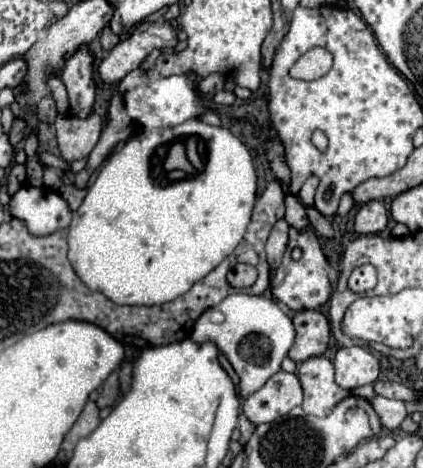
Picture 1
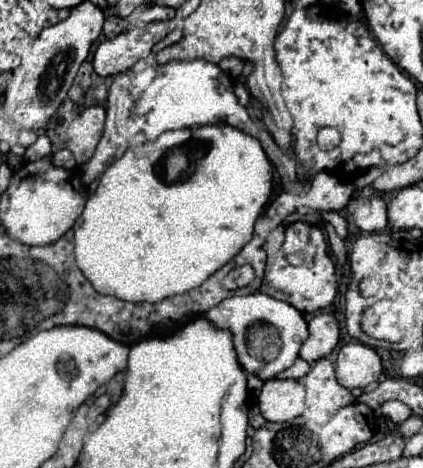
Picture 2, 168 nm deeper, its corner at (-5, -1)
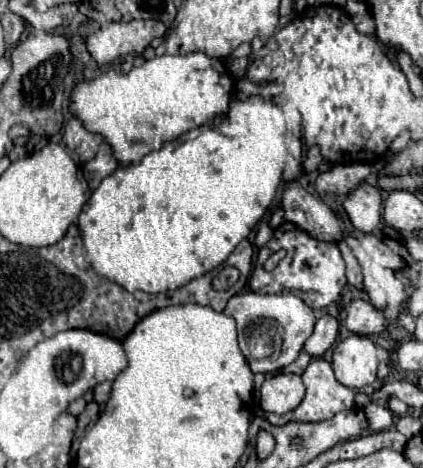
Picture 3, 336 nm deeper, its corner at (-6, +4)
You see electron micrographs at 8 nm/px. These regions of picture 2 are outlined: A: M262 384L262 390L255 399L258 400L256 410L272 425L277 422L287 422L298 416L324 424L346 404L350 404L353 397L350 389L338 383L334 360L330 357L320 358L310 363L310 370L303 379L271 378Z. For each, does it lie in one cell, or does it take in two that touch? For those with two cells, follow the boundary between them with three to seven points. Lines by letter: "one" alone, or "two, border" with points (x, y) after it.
A: two, border (303, 379), (302, 381), (305, 386), (303, 414)

